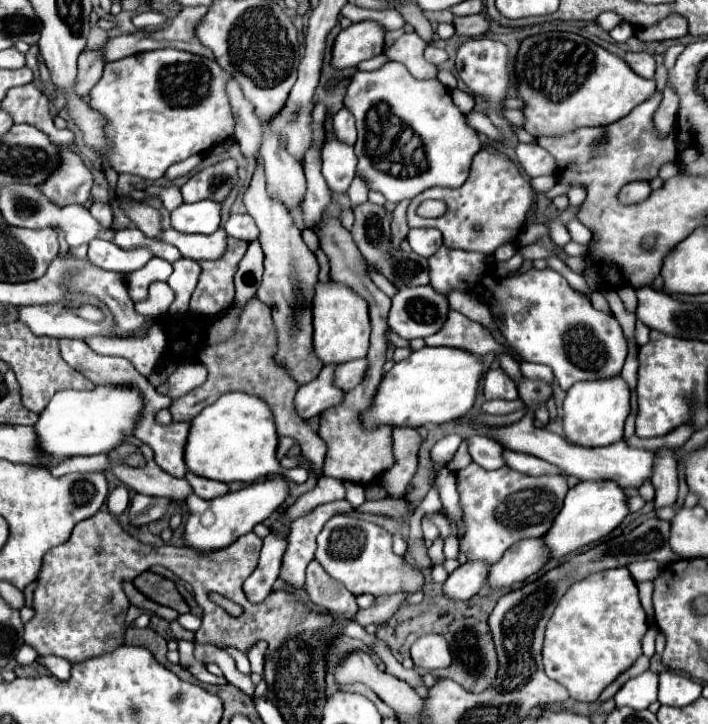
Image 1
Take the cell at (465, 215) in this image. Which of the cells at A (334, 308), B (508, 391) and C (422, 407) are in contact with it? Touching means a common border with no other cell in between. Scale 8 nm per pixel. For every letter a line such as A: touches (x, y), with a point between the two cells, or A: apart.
A: apart
B: apart
C: apart

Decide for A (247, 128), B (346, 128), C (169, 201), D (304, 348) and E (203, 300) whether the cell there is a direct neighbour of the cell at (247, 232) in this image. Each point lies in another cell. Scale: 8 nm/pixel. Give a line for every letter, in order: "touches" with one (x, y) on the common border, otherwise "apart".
A: apart
B: apart
C: apart
D: touches (254, 223)
E: touches (239, 239)

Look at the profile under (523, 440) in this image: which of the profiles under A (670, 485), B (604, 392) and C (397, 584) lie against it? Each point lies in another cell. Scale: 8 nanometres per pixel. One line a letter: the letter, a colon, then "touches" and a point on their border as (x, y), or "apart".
A: touches (653, 464)
B: touches (589, 447)
C: apart

